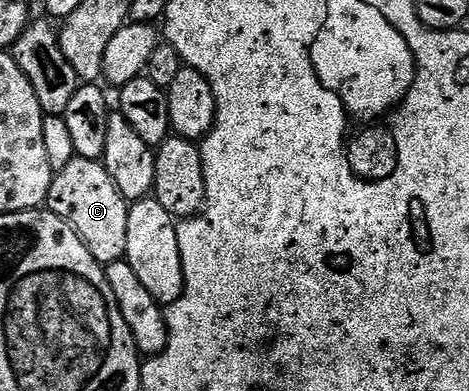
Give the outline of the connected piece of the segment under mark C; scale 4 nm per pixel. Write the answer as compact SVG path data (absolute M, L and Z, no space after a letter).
M74 157L67 166L52 176L45 205L86 243L98 265L106 267L109 263L126 258L125 235L129 231L129 202L123 198L121 191L117 191L117 183L113 183L109 171L105 171L102 160Z

